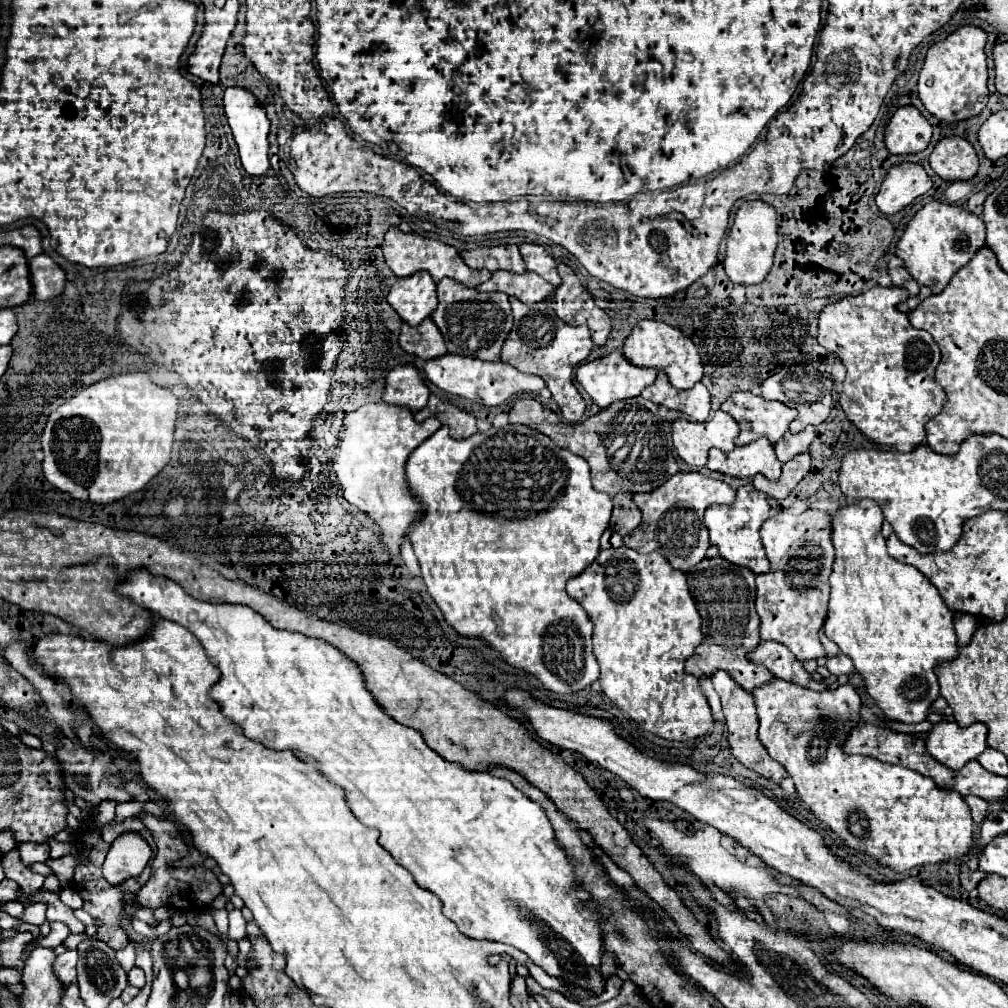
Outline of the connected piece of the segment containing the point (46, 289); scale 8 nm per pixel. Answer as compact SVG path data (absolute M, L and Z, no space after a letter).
M38 254L28 260L30 282L32 282L32 296L38 300L50 300L58 296L66 284L64 270L52 262L50 256Z

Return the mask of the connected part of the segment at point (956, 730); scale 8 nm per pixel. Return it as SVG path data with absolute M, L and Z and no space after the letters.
M940 722L930 730L926 748L946 768L960 770L988 748L986 734L988 730L980 722L968 728L960 728L956 722Z

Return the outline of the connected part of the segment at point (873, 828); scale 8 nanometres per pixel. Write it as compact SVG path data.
M774 678L770 684L754 690L754 700L760 718L760 742L766 746L768 754L786 768L804 806L818 820L828 824L828 828L842 838L844 846L872 856L880 866L888 866L894 872L906 872L924 864L958 860L972 850L972 816L958 792L944 792L930 778L914 770L884 764L866 756L850 756L842 750L848 732L860 722L862 706L860 696L850 684L842 684L836 690L814 692Z

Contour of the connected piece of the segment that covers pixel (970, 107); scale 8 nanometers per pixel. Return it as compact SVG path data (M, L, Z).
M962 26L946 40L934 44L924 60L918 78L918 96L924 108L944 122L960 122L978 116L988 104L988 70L986 70L986 32L978 26Z

